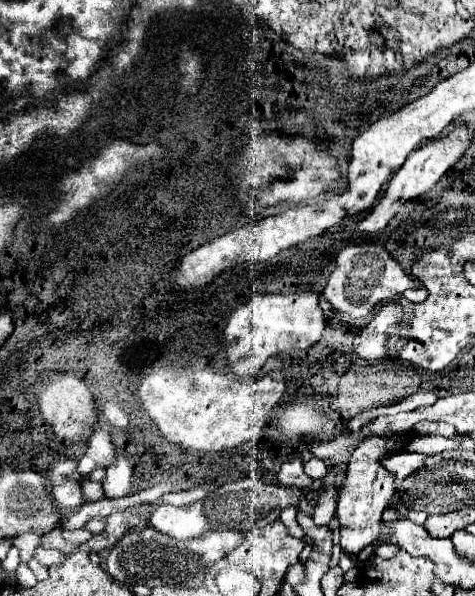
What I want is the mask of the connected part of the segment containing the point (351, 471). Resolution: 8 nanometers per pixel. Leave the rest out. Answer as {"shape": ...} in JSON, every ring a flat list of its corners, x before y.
{"shape":[[370,437,370,439,364,439,350,457,346,479,344,479,344,485,340,487,338,507,336,507,336,519,340,521,340,547,350,559,354,559,364,547,372,545,374,539,380,535,382,511,388,507,390,499,396,493,396,477,382,467,380,459,402,449,402,443,404,443,404,437,398,437,398,439]]}

